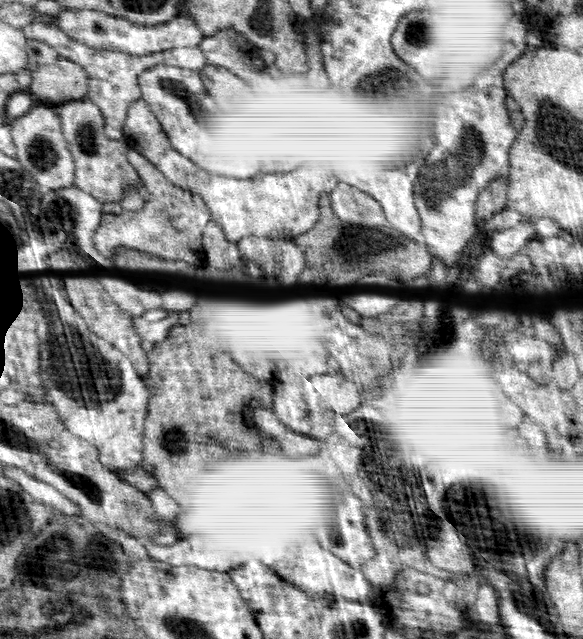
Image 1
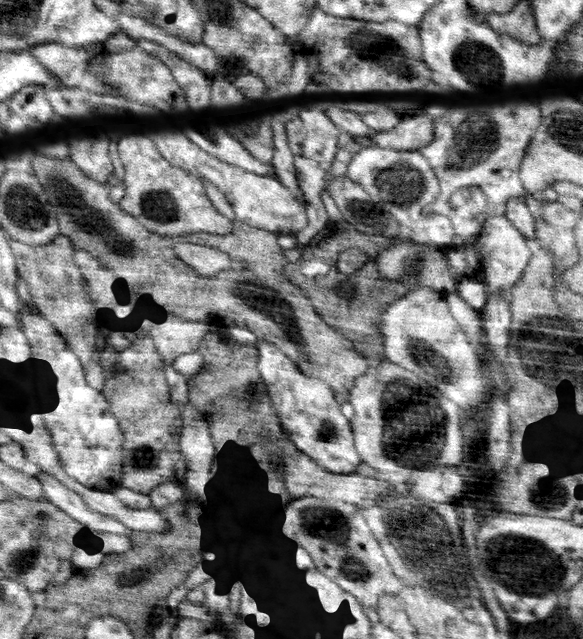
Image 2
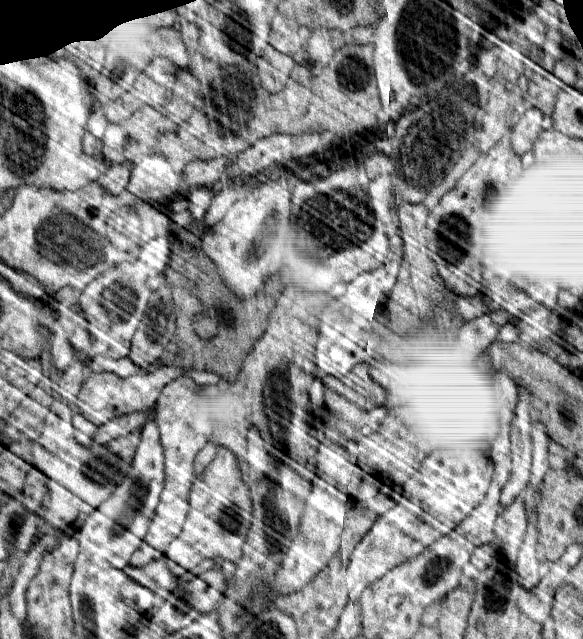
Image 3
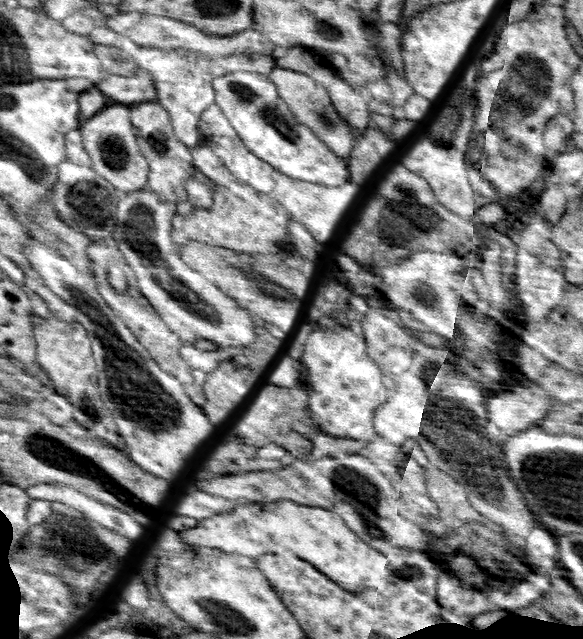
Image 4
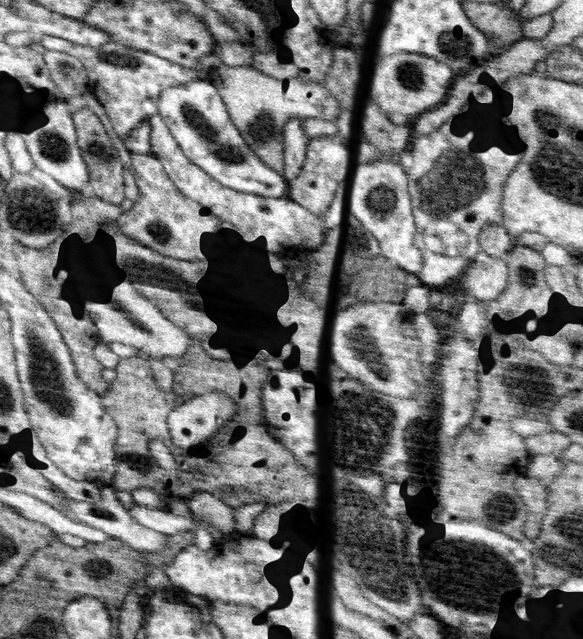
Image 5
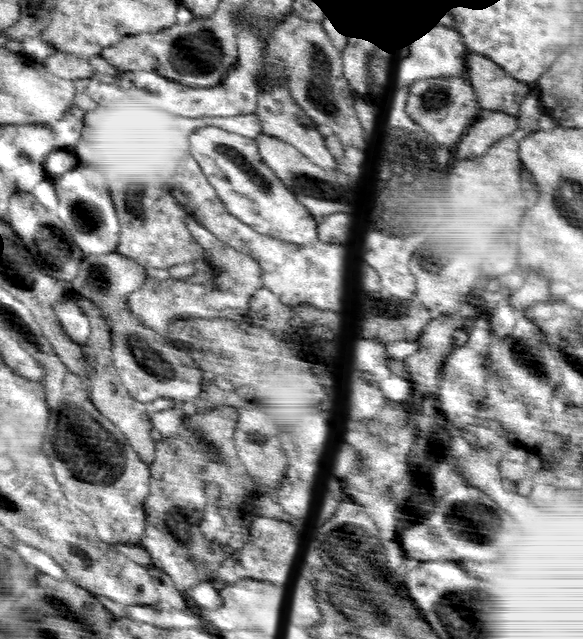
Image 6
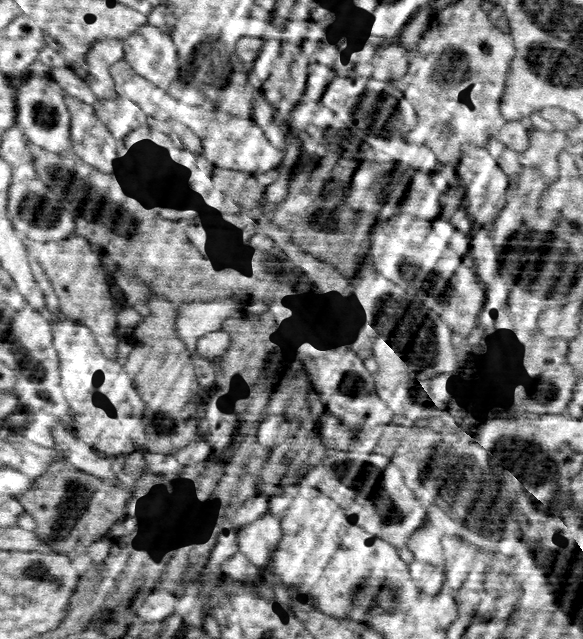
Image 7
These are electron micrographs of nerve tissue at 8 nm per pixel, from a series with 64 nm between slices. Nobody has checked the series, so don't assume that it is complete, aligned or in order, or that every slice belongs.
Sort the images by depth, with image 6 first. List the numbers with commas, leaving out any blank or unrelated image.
6, 1, 4, 5, 3, 2, 7

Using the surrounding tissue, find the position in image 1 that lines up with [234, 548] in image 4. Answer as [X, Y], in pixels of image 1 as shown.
[208, 568]

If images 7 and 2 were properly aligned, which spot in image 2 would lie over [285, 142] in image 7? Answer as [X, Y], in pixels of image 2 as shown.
[308, 208]

